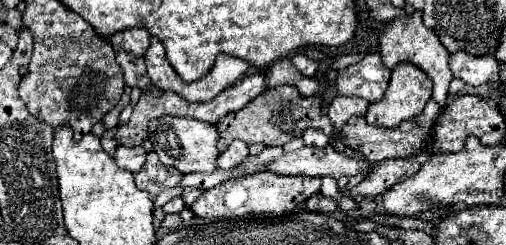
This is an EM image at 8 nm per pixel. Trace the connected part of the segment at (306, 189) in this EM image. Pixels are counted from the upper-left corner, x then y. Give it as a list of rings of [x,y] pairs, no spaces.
[[[262,171],[262,173],[246,175],[242,179],[226,181],[214,189],[204,191],[190,209],[204,219],[220,219],[220,217],[232,219],[232,217],[242,217],[250,213],[282,215],[296,209],[310,195],[318,193],[318,189],[320,189],[320,179],[314,179],[314,177],[286,177],[286,175],[272,175],[270,171]]]

